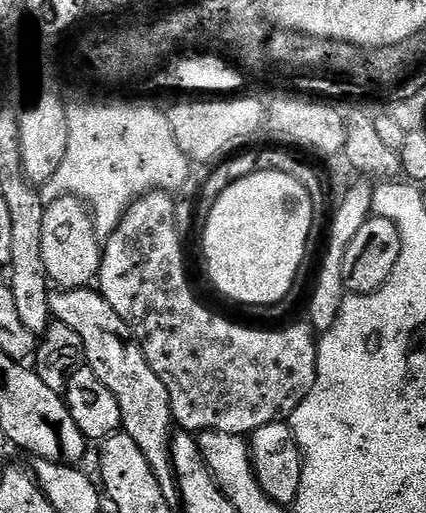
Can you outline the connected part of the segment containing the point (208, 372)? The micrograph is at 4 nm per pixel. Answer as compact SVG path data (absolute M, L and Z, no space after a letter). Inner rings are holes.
M150 190L145 196L141 196L125 212L121 224L106 239L102 247L103 259L99 265L99 276L97 279L97 289L105 300L109 300L109 305L113 307L113 312L129 324L129 328L135 333L135 339L139 341L140 348L143 349L145 360L149 360L149 368L161 376L161 384L169 392L171 401L171 417L174 425L181 430L192 432L202 432L205 430L216 430L222 434L237 434L240 436L250 436L257 428L265 428L265 424L273 424L290 419L291 413L309 396L313 384L317 380L317 334L310 325L287 326L284 330L254 330L251 326L238 326L235 322L230 322L227 318L222 318L219 314L214 314L207 306L199 303L197 295L191 291L191 282L187 279L187 262L183 259L183 238L179 235L179 218L175 215L175 202L170 193L165 190Z

